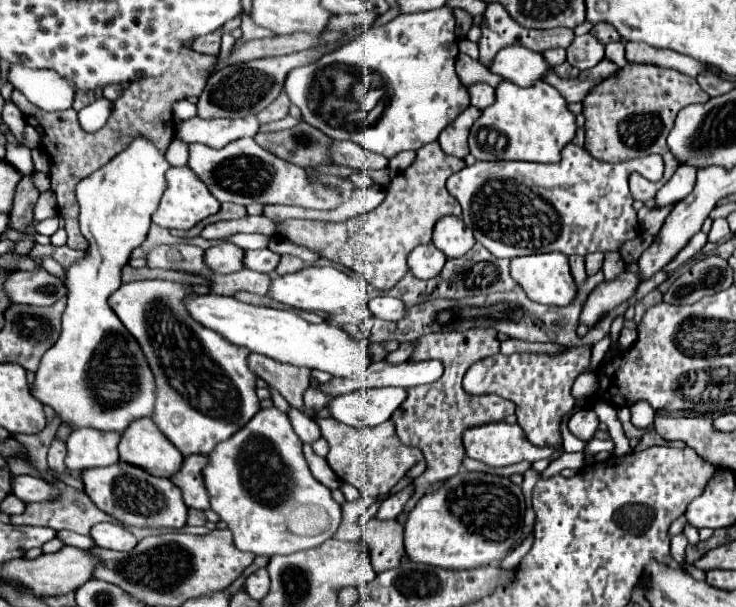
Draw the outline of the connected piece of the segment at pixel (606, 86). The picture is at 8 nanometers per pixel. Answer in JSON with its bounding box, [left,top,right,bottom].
[583,65,709,203]

